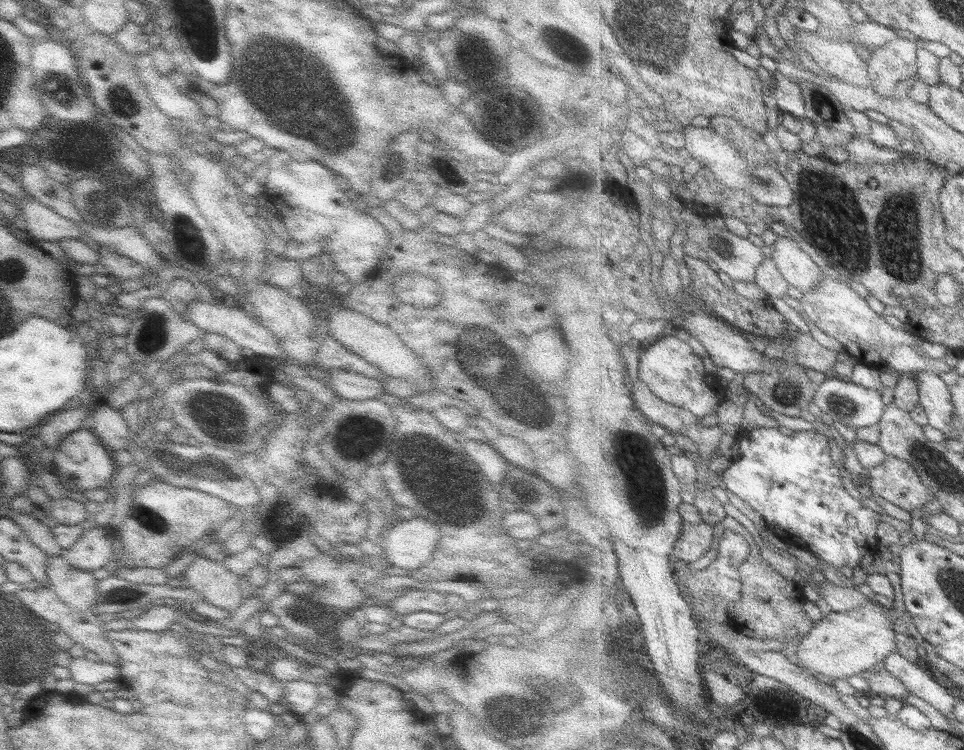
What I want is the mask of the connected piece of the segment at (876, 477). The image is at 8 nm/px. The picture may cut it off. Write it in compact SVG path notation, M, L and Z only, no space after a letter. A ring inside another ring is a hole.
M888 455L888 459L884 463L870 471L871 485L866 492L876 493L904 510L914 512L918 508L922 509L924 504L932 500L931 489L924 484L923 477L920 476L918 469L910 461L906 461L902 457Z

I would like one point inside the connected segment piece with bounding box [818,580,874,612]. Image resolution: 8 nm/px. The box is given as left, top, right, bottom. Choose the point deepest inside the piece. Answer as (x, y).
(841, 599)

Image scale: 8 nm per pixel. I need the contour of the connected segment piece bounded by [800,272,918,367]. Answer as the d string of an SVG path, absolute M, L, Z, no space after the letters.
M825 274L825 279L814 292L805 293L800 300L801 309L809 323L816 323L830 337L836 338L860 363L871 366L883 366L900 346L912 346L918 343L918 336L911 329L910 334L905 330L892 326L883 315L878 314L868 304L858 291L833 276Z

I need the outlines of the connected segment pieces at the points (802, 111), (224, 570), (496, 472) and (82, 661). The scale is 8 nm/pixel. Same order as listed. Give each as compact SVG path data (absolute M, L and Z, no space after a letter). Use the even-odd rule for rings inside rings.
M777 70L772 73L773 82L772 92L775 94L780 113L794 114L798 118L807 117L807 104L800 84L794 82L782 71Z
M198 556L182 578L186 585L204 596L206 602L231 614L246 601L242 598L240 577L226 566L225 561Z
M468 440L464 444L468 456L482 468L482 472L486 474L486 478L494 484L494 488L500 492L500 484L508 473L508 462L500 456L500 452L496 448L492 448L490 444L478 442L478 440Z
M88 656L73 658L68 668L76 684L92 687L106 681L117 681L120 675L119 665L104 661L97 663L88 659Z

